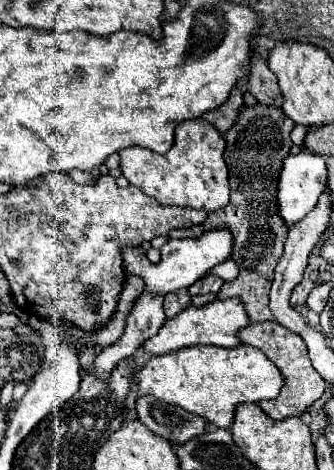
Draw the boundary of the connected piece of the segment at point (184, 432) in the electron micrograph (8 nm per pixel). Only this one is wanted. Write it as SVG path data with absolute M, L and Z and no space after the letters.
M142 396L136 400L138 420L154 434L170 440L172 444L182 444L204 432L206 420L182 410L180 406L166 404L152 396Z

